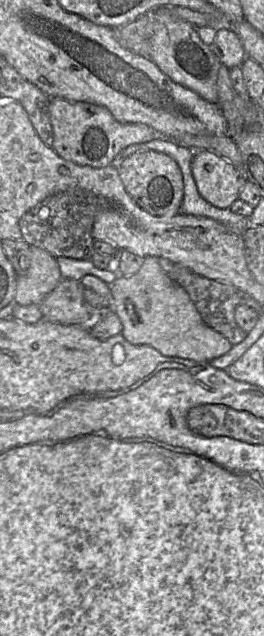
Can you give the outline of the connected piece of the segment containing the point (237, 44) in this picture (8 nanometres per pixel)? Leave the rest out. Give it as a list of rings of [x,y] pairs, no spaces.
[[[218,28],[210,49],[226,68],[240,66],[246,58],[240,39],[231,28]]]

